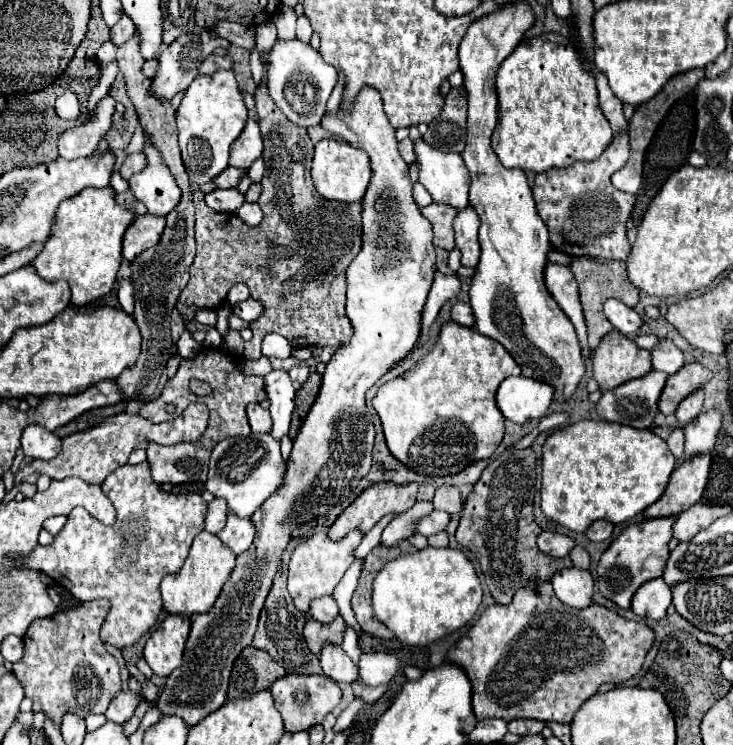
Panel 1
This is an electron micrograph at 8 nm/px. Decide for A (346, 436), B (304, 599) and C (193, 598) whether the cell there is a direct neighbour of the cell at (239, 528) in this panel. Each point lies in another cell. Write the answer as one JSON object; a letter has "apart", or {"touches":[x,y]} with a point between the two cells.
{"A":{"touches":[253,537]},"B":"apart","C":{"touches":[225,546]}}

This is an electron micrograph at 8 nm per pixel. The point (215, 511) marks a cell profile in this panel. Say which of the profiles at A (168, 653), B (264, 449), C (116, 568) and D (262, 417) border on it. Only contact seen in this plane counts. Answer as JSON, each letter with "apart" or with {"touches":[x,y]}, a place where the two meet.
{"A":"apart","B":{"touches":[225,502]},"C":{"touches":[205,516]},"D":"apart"}

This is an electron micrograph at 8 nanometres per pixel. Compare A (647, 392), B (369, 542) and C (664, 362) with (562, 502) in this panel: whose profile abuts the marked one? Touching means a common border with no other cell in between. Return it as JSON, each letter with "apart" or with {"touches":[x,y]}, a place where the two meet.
{"A":{"touches":[624,424]},"B":"apart","C":"apart"}

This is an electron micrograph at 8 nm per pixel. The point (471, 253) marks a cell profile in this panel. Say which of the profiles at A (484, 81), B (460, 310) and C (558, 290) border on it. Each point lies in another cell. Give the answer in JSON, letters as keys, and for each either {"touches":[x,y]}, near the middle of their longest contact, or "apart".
{"A":{"touches":[477,233]},"B":"apart","C":"apart"}

